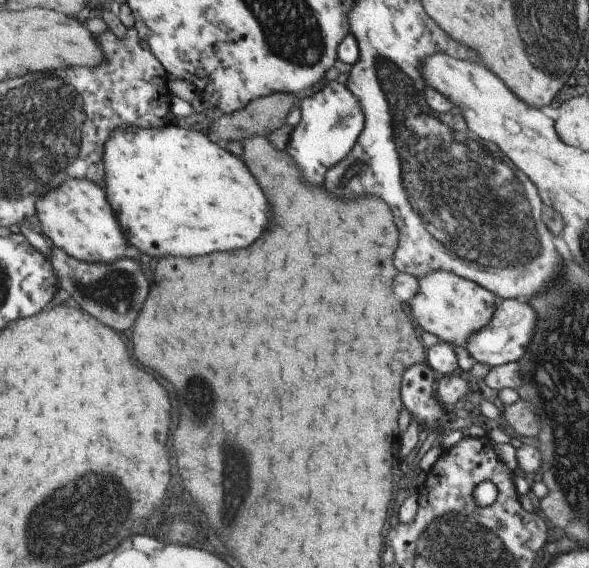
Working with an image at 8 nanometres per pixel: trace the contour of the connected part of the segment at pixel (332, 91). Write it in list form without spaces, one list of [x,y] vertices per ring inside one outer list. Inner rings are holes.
[[[335,77],[318,93],[301,102],[303,119],[293,132],[291,154],[305,170],[305,178],[313,184],[323,184],[327,172],[338,162],[344,161],[360,141],[367,125],[364,104],[349,88]]]

